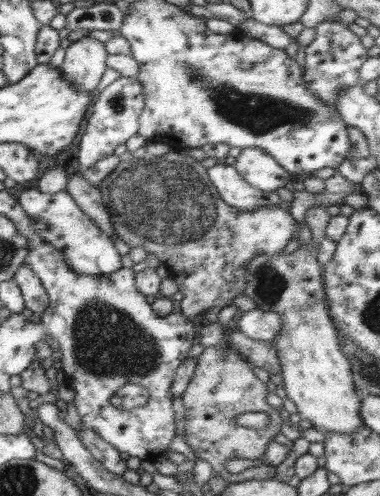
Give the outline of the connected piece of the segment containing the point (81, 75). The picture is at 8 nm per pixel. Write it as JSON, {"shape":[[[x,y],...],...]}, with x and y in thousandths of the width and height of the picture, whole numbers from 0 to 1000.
{"shape":[[[234,71],[218,73],[187,85],[155,137],[189,173],[247,194],[282,139],[282,113],[271,85]]]}

